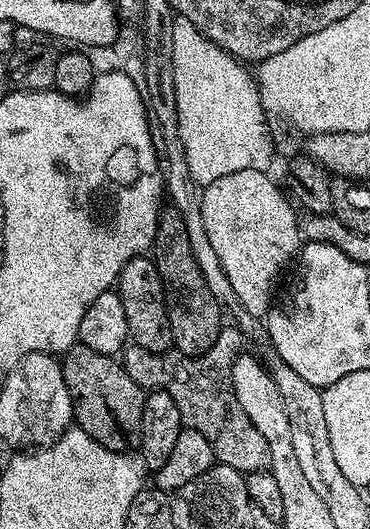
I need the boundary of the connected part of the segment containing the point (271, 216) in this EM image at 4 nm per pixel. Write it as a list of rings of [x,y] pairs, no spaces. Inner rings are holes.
[[[260,168],[236,170],[236,174],[224,174],[224,178],[216,178],[216,182],[205,185],[202,190],[202,217],[212,247],[220,257],[224,272],[228,274],[228,282],[232,282],[232,290],[236,290],[236,298],[244,310],[248,310],[248,314],[259,318],[265,317],[275,303],[274,283],[282,267],[299,255],[303,243],[302,234],[298,231],[299,213],[294,212],[295,205],[288,199],[287,193],[283,189],[282,193],[266,175]]]

